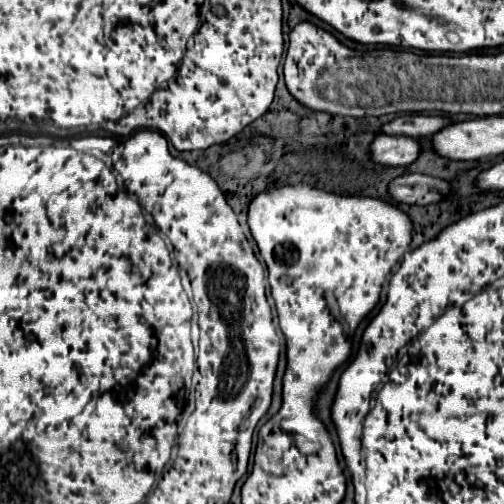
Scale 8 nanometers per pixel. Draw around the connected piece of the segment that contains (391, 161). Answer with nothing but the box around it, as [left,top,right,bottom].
[370,133,422,167]

